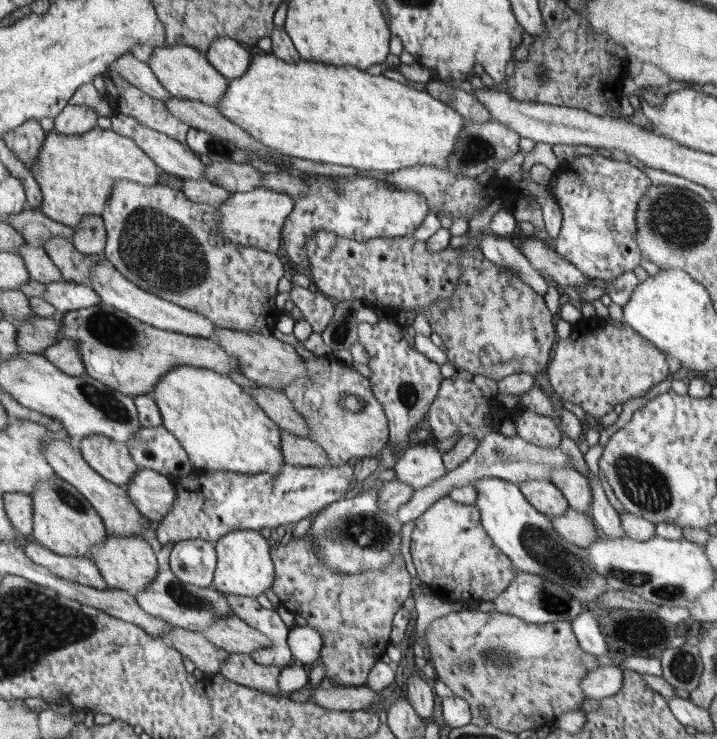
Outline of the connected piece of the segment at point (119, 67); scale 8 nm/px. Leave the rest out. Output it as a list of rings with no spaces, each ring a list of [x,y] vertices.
[[[123,54],[121,58],[117,58],[115,62],[111,62],[111,68],[107,70],[107,74],[119,74],[121,78],[125,78],[127,82],[131,82],[133,88],[139,88],[141,92],[147,92],[151,98],[163,102],[173,98],[157,80],[157,76],[153,74],[151,66],[145,62],[139,62],[135,56],[131,54]]]

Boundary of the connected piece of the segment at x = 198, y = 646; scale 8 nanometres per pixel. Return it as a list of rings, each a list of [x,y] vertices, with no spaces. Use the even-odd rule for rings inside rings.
[[[173,626],[173,630],[163,636],[163,640],[171,648],[185,654],[195,664],[197,670],[207,672],[213,678],[219,678],[219,670],[225,664],[225,660],[229,658],[227,650],[209,642],[201,632],[193,632],[193,630]]]

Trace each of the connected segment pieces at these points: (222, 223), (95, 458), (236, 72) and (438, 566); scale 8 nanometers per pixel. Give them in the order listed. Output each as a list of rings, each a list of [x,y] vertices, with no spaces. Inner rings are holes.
[[[255,188],[243,194],[231,194],[223,202],[223,206],[217,206],[219,216],[219,236],[227,242],[233,242],[237,246],[251,246],[263,252],[275,252],[281,248],[281,234],[283,226],[287,224],[287,218],[291,218],[291,210],[295,208],[295,200],[289,194],[273,192],[269,188]]]
[[[101,434],[83,436],[79,450],[83,460],[115,486],[127,486],[135,472],[139,472],[139,466],[131,458],[127,444],[115,442]]]
[[[217,38],[209,46],[205,56],[219,74],[223,74],[227,80],[233,80],[233,78],[241,78],[241,74],[245,74],[245,70],[249,68],[253,58],[251,52],[253,52],[251,48],[245,48],[237,40]]]
[[[443,496],[413,524],[411,558],[417,580],[429,586],[431,596],[443,602],[481,604],[499,598],[517,578],[511,560],[493,544],[481,526],[481,514],[475,506],[465,506]]]

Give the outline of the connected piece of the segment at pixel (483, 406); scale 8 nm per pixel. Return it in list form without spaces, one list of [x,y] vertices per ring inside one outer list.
[[[445,378],[441,382],[441,388],[439,388],[433,404],[429,406],[429,412],[427,412],[427,424],[431,428],[431,436],[437,438],[437,442],[441,442],[443,438],[447,440],[455,432],[459,432],[461,436],[467,436],[467,434],[475,436],[477,444],[479,444],[491,432],[499,432],[499,424],[505,418],[513,422],[515,434],[519,438],[523,438],[525,442],[531,442],[531,444],[541,446],[541,448],[557,448],[559,446],[561,430],[559,430],[559,426],[551,418],[545,418],[545,416],[541,416],[541,414],[537,414],[533,410],[521,410],[521,408],[505,410],[493,398],[485,400],[483,394],[479,392],[479,388],[471,380]]]

